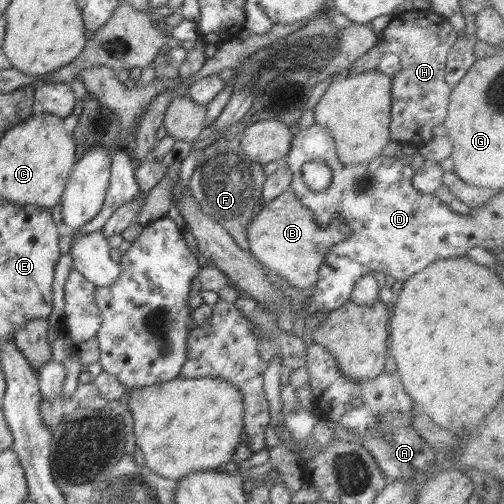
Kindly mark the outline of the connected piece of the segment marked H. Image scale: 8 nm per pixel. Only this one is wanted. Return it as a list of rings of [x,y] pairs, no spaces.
[[[411,5],[394,15],[380,33],[380,39],[375,44],[378,52],[374,56],[380,58],[382,54],[397,54],[402,65],[400,72],[391,78],[390,134],[392,141],[419,148],[431,141],[438,130],[442,130],[450,105],[449,96],[452,93],[451,87],[445,82],[446,56],[458,38],[457,32],[445,17],[434,13],[431,8],[424,5]]]

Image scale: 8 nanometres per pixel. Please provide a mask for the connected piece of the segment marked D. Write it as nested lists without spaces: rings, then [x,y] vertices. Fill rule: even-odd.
[[[318,124],[302,128],[290,142],[288,155],[281,161],[293,174],[290,190],[295,197],[299,198],[308,210],[316,210],[316,206],[324,208],[336,221],[344,222],[350,231],[345,241],[331,246],[318,269],[317,283],[314,290],[309,291],[309,301],[314,311],[328,312],[351,304],[350,298],[354,283],[360,275],[373,274],[375,270],[379,270],[384,276],[393,276],[396,281],[407,281],[413,274],[424,270],[431,262],[464,256],[474,246],[481,246],[494,252],[494,234],[490,236],[490,232],[480,228],[472,218],[452,211],[449,205],[444,204],[436,195],[425,195],[414,188],[412,184],[412,177],[416,171],[414,163],[402,156],[388,158],[381,155],[375,161],[368,162],[367,165],[344,165],[336,158],[336,148],[330,135],[328,130],[324,130]],[[308,162],[324,162],[326,166],[329,166],[333,175],[328,188],[314,192],[304,186],[301,168]]]

